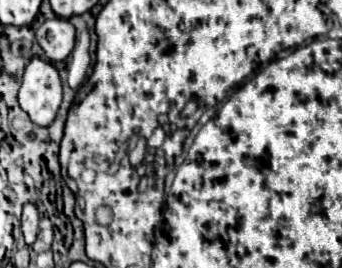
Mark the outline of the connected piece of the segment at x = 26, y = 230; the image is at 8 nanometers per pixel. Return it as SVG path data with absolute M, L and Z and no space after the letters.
M25 205L23 207L23 217L21 217L21 229L25 235L25 243L33 245L37 231L39 231L39 211L35 205Z

